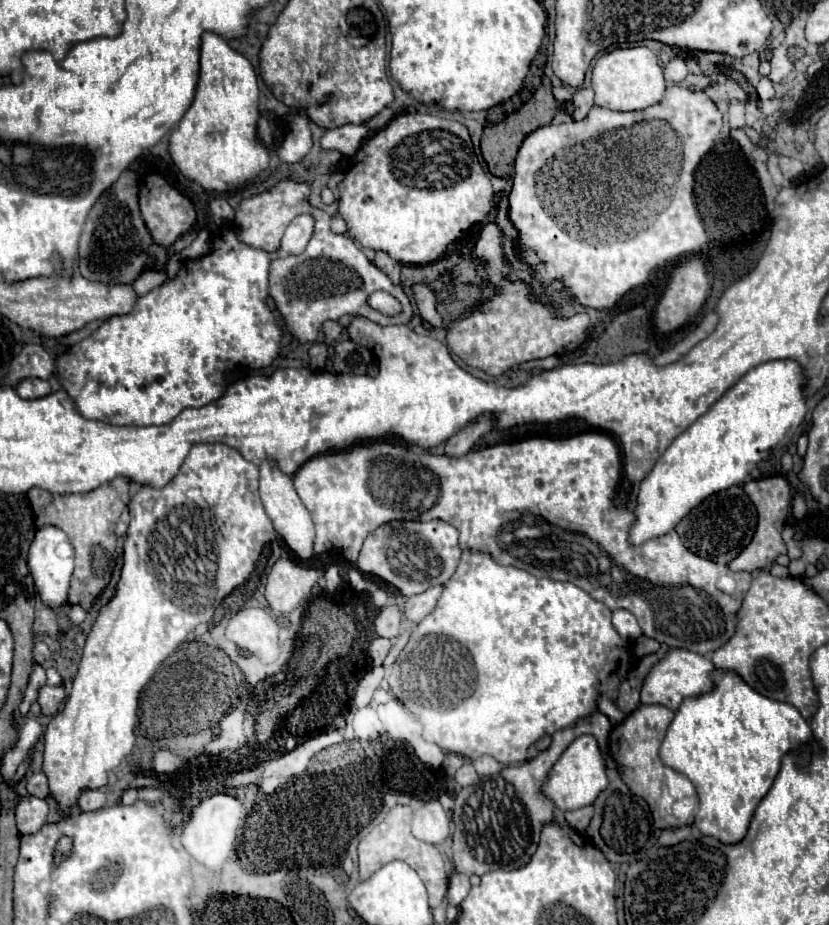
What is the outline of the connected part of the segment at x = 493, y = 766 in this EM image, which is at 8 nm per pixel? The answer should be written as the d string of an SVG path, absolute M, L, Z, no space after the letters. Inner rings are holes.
M492 756L476 758L476 760L472 762L472 766L476 768L476 772L478 772L480 776L492 776L492 774L500 772L500 768L502 768L502 764L500 764L500 762L496 762Z

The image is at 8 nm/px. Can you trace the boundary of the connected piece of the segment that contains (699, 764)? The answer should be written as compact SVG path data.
M714 668L712 680L714 686L710 692L684 698L666 730L664 742L660 746L660 758L666 766L688 776L688 780L694 784L696 794L700 798L700 808L694 820L698 830L706 836L718 838L724 844L736 844L746 836L748 824L758 802L766 796L780 770L782 756L798 748L798 744L810 740L812 730L808 722L800 716L800 712L792 708L792 704L770 700L758 694L734 670Z

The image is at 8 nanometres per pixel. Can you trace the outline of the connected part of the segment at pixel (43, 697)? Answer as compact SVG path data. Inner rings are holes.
M44 686L38 692L38 704L42 706L44 716L54 716L56 712L60 712L64 700L66 700L66 692L62 686Z

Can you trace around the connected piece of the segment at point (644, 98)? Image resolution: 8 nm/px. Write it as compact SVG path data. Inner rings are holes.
M646 46L636 48L616 48L612 52L602 54L592 70L592 88L594 88L594 102L602 108L610 110L644 110L664 94L666 80L662 76L662 68L658 64L656 54Z

